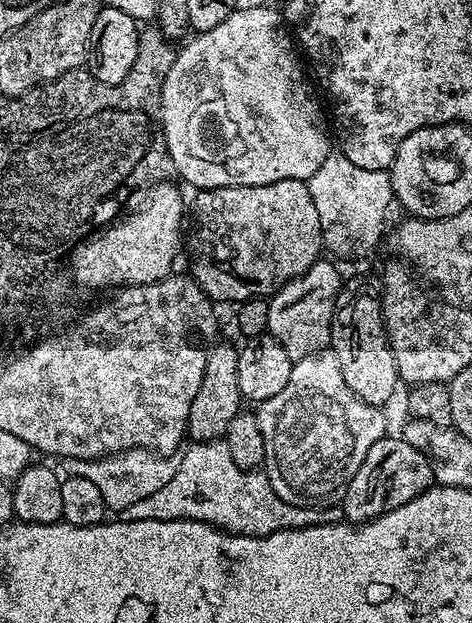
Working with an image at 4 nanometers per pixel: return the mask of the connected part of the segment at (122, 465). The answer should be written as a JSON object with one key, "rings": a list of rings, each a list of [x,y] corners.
{"rings":[[[184,447],[178,448],[173,455],[159,456],[153,452],[133,451],[118,452],[111,456],[102,456],[97,459],[69,459],[62,461],[62,471],[67,476],[83,477],[95,483],[101,498],[105,499],[108,511],[122,512],[134,502],[147,498],[156,490],[161,490],[169,482],[184,458]]]}

